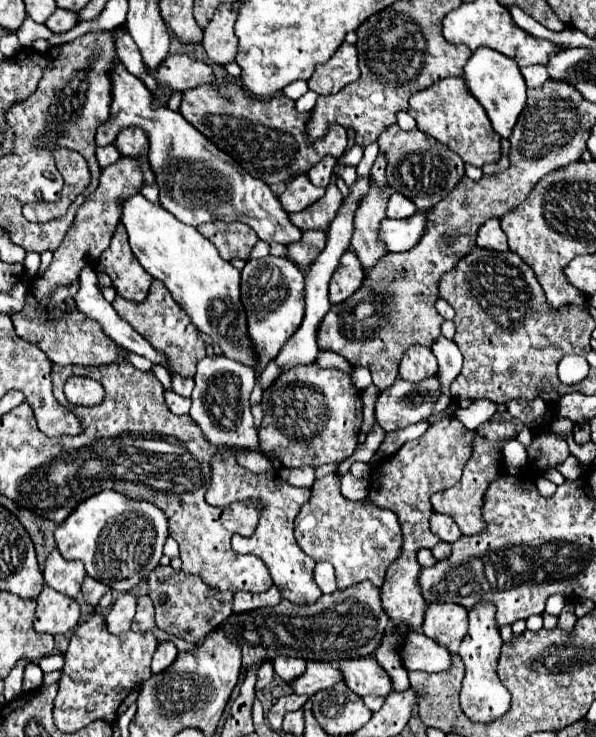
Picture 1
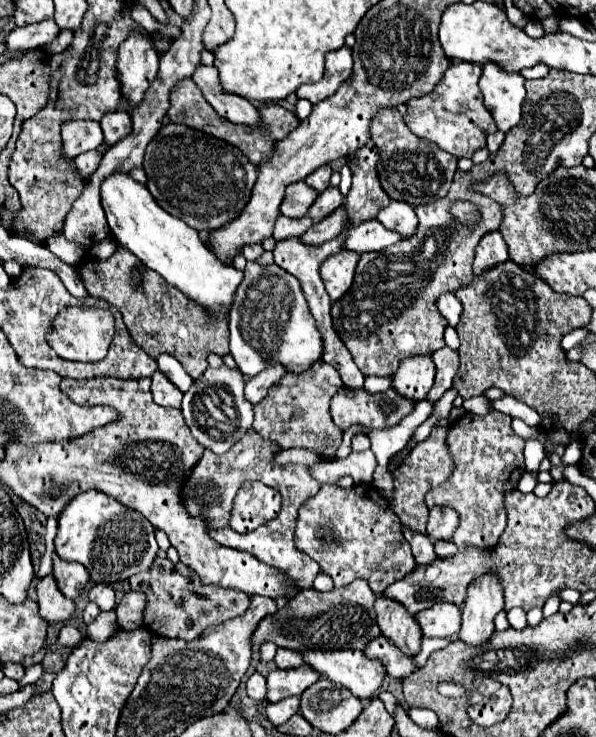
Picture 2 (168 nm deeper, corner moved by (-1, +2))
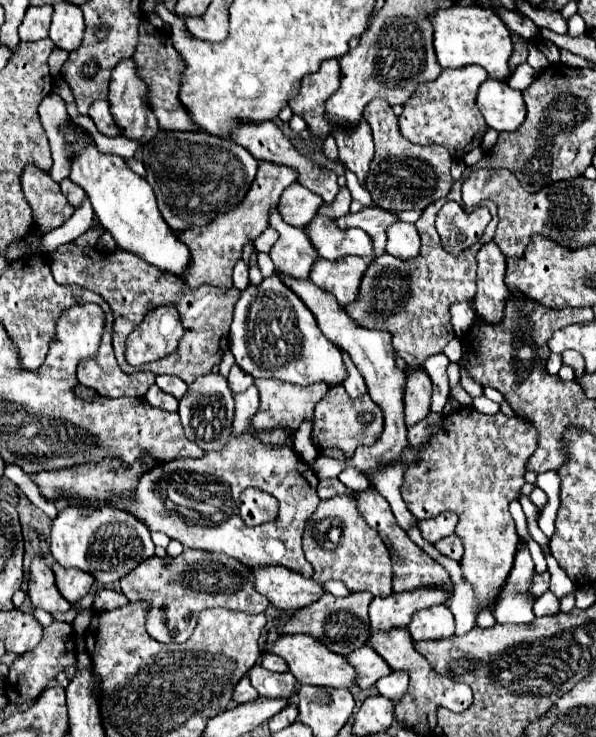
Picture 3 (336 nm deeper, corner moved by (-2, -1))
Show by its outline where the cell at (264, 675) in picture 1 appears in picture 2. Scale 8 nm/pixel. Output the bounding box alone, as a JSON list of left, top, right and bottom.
[247,672,267,702]

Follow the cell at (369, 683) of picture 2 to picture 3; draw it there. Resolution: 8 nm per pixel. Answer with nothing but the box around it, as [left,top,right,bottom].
[264,635,356,689]

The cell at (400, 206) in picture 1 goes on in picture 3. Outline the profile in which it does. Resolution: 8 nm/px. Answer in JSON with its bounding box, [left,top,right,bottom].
[386,221,420,259]

